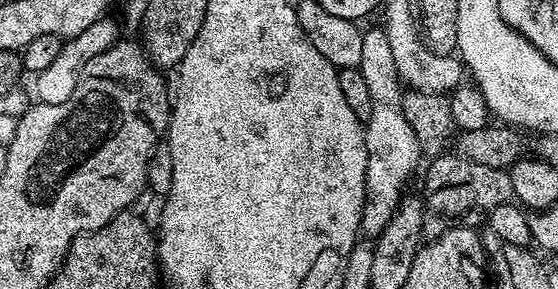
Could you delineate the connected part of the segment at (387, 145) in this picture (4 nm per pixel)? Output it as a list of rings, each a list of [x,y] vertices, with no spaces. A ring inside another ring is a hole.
[[[383,28],[363,30],[361,64],[358,70],[361,76],[365,76],[365,84],[369,87],[369,96],[373,100],[373,116],[369,116],[363,132],[367,163],[365,200],[359,229],[364,235],[378,236],[389,224],[389,220],[393,220],[399,203],[408,193],[407,181],[414,176],[415,169],[419,166],[421,151],[417,136],[413,136],[413,128],[409,128],[409,120],[405,120],[405,90],[398,76],[396,61],[393,60],[392,45]]]

